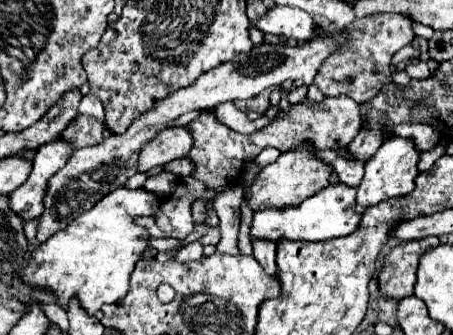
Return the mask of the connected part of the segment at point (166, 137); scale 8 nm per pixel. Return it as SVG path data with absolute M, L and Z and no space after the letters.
M186 127L164 129L142 147L138 157L138 173L146 173L156 165L166 165L172 159L186 157L190 147L192 147L192 137Z

